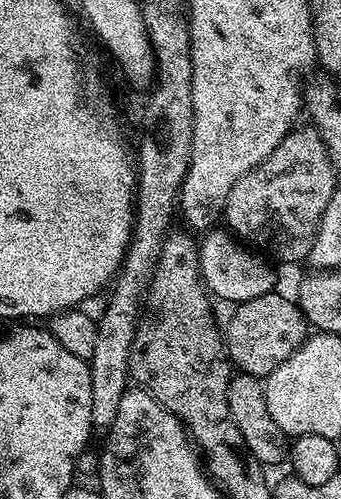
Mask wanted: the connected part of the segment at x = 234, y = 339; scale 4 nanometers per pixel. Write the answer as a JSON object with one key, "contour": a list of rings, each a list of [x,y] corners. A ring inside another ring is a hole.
{"contour":[[[279,291],[261,295],[257,299],[238,302],[234,306],[235,314],[231,317],[227,329],[225,325],[225,344],[227,356],[234,368],[240,373],[248,373],[260,379],[266,379],[271,372],[293,351],[303,346],[309,336],[309,326],[298,304],[287,297],[282,297]]]}

